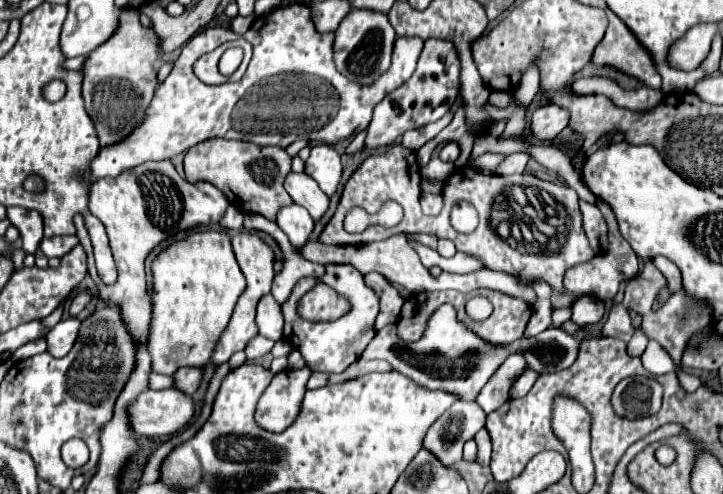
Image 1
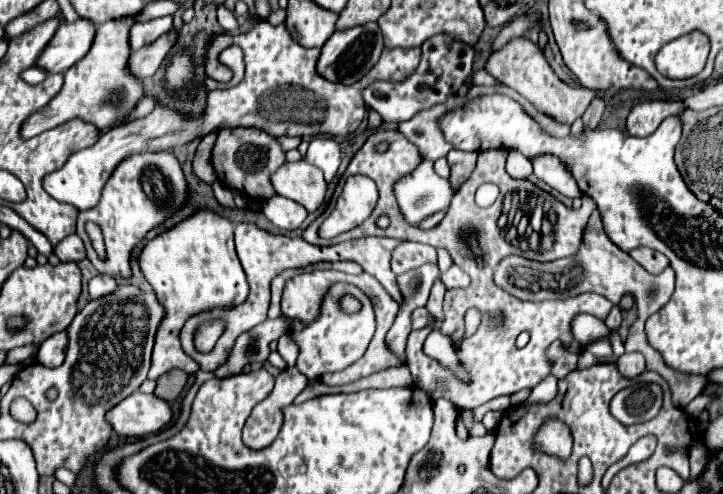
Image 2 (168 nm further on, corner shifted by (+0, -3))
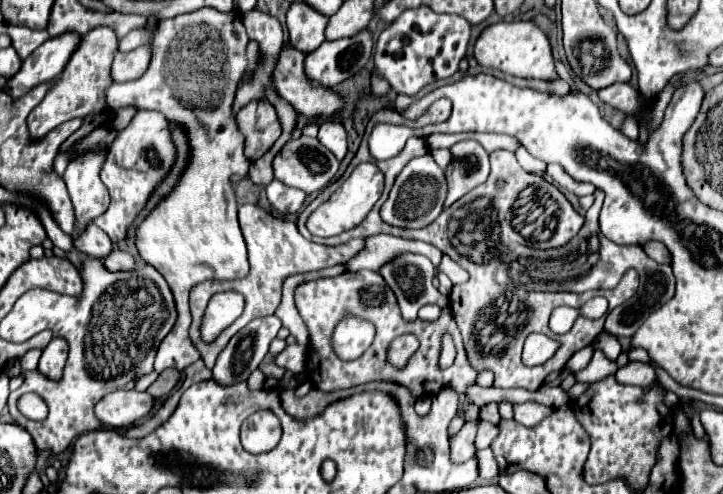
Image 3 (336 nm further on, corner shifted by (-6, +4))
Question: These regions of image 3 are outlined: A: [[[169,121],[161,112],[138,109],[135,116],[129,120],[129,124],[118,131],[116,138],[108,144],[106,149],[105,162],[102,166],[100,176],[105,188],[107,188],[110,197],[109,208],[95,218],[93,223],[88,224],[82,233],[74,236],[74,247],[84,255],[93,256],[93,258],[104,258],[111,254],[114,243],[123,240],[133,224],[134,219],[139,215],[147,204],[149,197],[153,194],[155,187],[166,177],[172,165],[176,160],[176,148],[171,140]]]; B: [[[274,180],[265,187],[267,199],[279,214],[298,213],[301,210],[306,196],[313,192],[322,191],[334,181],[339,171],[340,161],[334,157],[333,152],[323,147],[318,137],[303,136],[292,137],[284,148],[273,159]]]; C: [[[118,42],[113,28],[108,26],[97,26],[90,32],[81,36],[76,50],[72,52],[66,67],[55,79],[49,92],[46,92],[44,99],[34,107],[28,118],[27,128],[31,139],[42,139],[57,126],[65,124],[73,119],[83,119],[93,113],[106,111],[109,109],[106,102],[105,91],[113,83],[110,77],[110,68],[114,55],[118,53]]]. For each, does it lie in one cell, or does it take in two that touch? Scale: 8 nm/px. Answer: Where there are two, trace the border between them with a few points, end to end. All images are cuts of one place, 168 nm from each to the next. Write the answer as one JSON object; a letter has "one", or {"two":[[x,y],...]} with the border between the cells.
{"A":{"two":[[92,223],[95,223],[107,235],[112,244]]},"B":{"two":[[274,179],[277,178],[287,185],[297,187],[307,194]]},"C":"one"}

